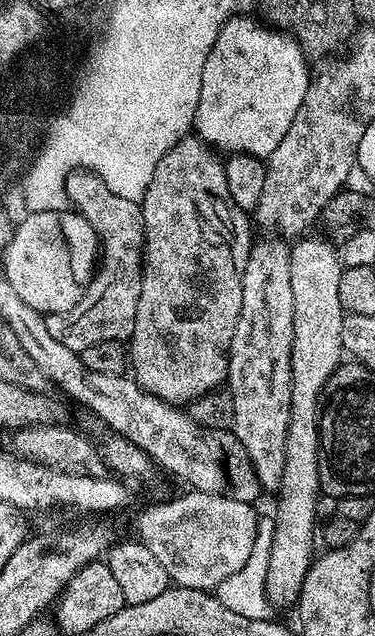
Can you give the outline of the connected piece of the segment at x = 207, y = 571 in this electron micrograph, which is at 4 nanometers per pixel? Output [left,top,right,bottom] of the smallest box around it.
[136,490,259,590]

